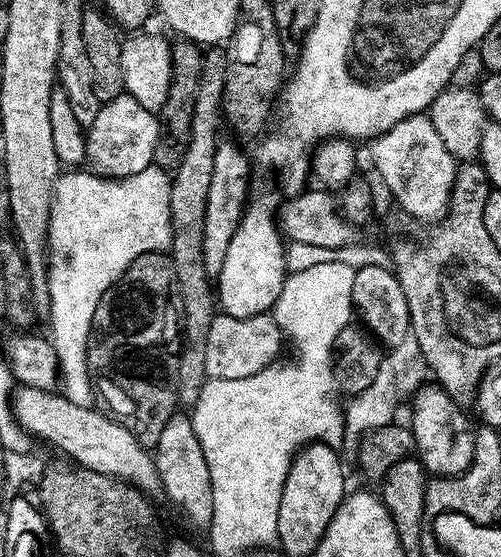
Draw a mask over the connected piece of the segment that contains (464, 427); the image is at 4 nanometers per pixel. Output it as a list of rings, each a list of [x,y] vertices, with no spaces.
[[[427,382],[416,389],[411,404],[409,429],[417,459],[432,477],[459,476],[471,464],[475,453],[475,433],[462,407],[438,383]]]

